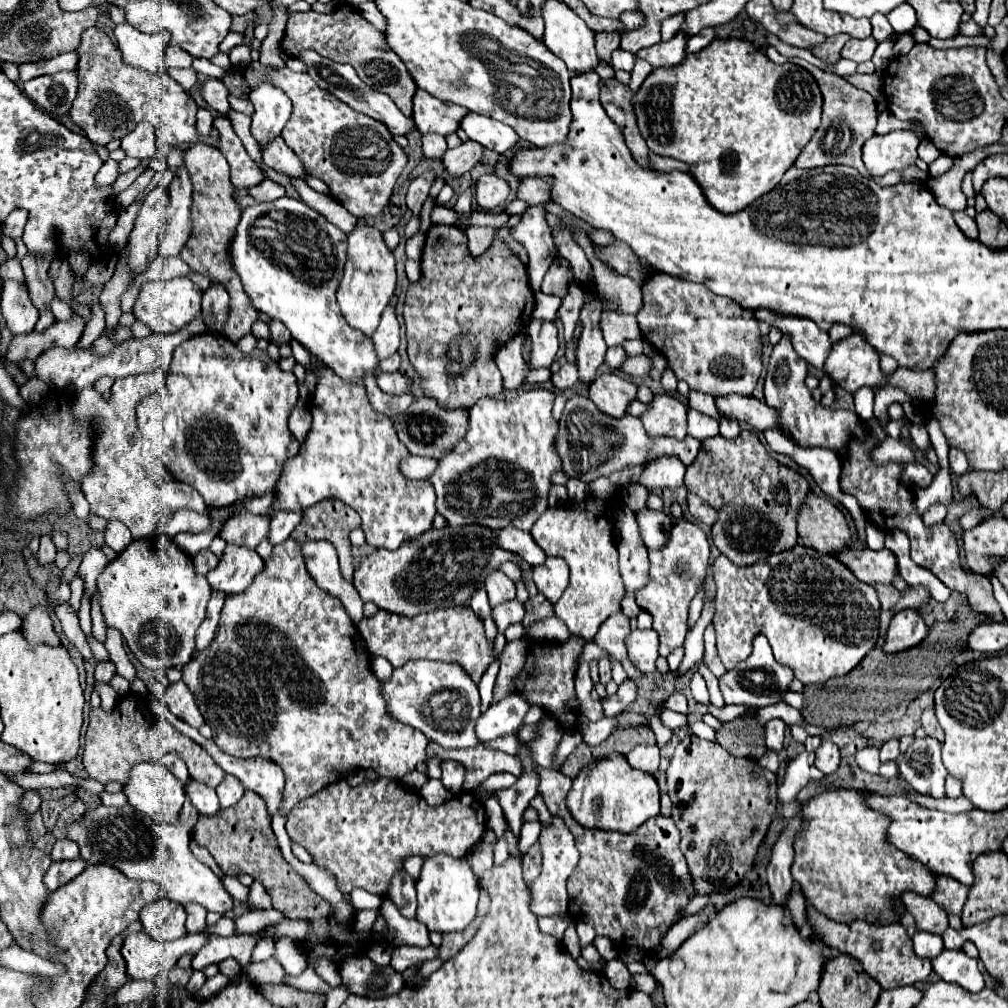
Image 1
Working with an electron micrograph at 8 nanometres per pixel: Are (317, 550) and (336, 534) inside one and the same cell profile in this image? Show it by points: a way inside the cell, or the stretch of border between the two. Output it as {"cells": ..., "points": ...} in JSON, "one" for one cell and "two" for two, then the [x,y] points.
{"cells":"two","points":[[299,544],[305,543],[306,541],[329,541],[337,549],[339,555],[339,568],[342,572],[342,575],[349,582],[353,582]]}

